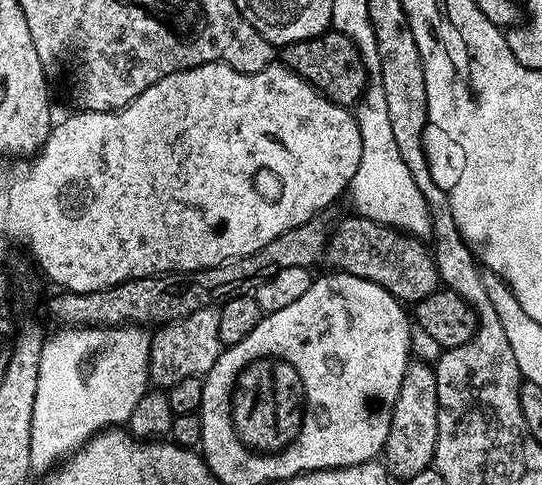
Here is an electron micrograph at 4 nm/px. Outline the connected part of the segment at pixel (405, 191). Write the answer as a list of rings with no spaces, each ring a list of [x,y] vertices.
[[[373,83],[366,88],[355,109],[359,135],[363,139],[363,155],[359,159],[359,171],[355,171],[353,182],[349,184],[347,197],[353,200],[356,216],[366,217],[410,233],[413,237],[428,238],[433,232],[433,214],[423,197],[423,191],[411,179],[407,163],[399,156],[399,147],[391,131],[391,118],[387,112],[387,95],[383,95],[380,83]]]

